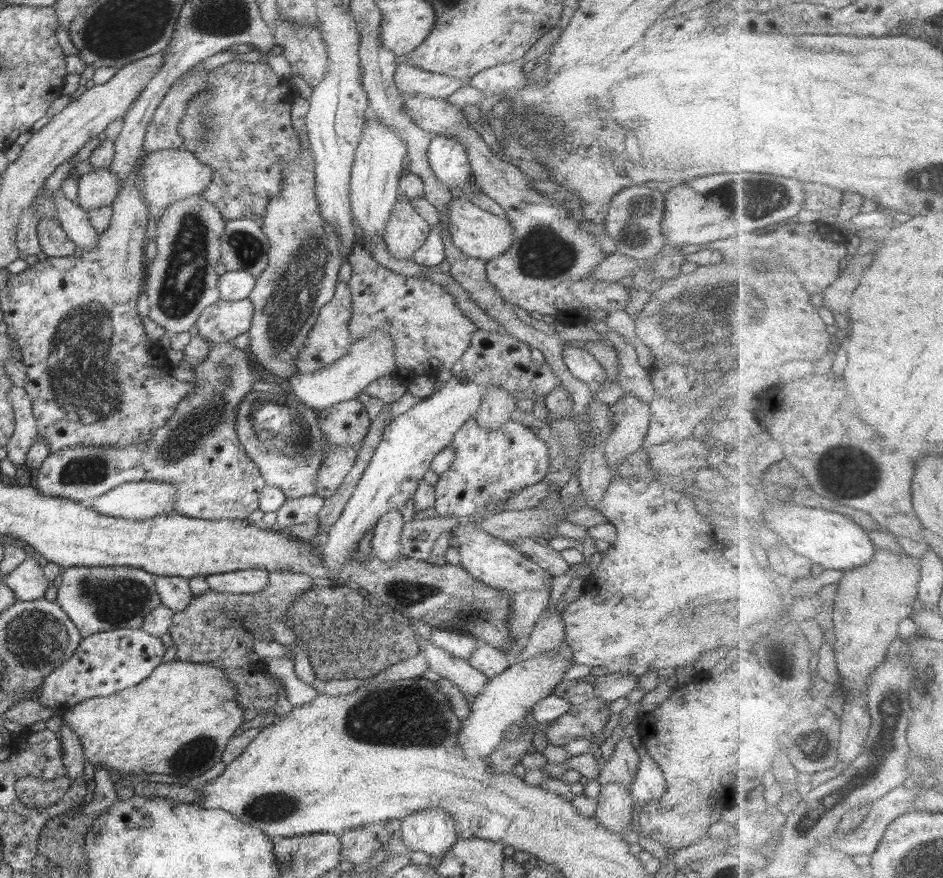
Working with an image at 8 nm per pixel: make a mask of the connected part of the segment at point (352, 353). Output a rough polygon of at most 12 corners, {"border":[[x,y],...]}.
{"border":[[372,331],[288,393],[317,412],[358,399],[394,371],[392,337]]}

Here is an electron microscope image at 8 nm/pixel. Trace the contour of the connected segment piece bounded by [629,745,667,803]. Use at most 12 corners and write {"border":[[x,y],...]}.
{"border":[[642,745],[629,792],[636,803],[666,793],[658,763]]}

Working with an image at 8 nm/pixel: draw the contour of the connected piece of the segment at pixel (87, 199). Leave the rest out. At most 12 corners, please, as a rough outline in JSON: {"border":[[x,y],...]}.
{"border":[[107,168],[76,182],[77,205],[85,211],[110,207],[122,188]]}

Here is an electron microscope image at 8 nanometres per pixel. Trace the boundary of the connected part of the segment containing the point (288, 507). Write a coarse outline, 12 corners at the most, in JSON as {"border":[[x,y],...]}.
{"border":[[321,496],[286,499],[272,528],[319,518]]}

